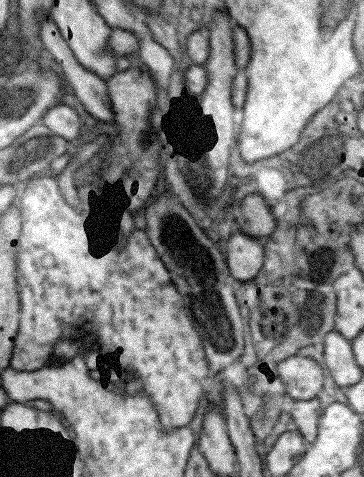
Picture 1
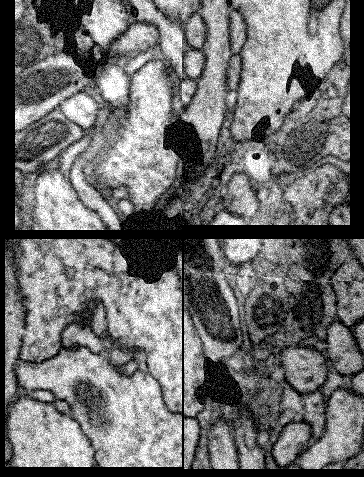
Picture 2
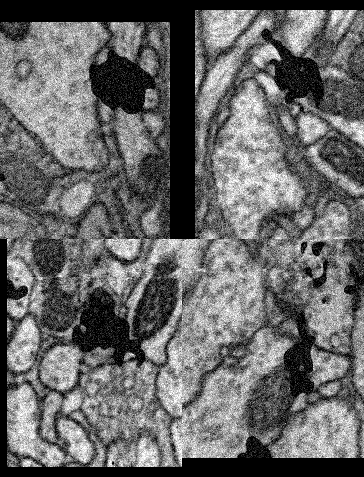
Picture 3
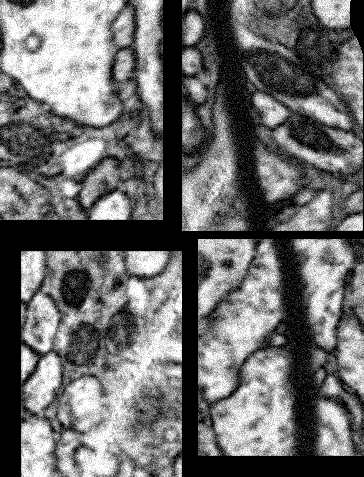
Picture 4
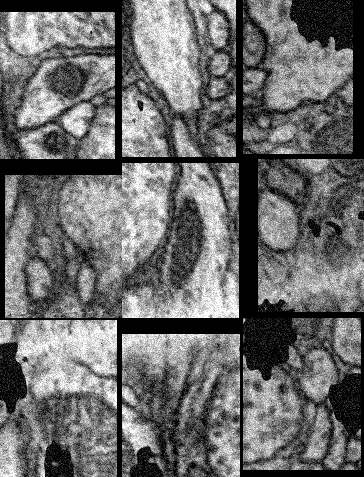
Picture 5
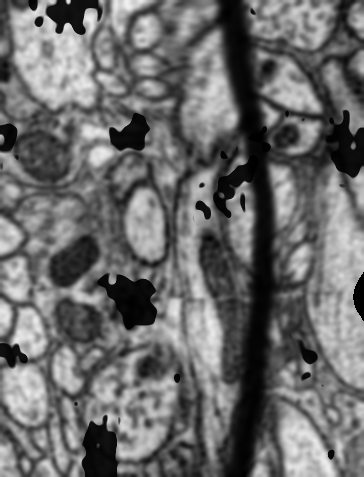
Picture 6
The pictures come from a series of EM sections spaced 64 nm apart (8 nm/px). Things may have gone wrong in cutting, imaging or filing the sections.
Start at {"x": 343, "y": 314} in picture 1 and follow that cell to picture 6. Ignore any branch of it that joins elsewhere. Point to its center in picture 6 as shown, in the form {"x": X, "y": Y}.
{"x": 14, "y": 271}

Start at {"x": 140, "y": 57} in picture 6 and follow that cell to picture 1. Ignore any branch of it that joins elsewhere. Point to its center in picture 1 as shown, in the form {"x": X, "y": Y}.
{"x": 195, "y": 78}

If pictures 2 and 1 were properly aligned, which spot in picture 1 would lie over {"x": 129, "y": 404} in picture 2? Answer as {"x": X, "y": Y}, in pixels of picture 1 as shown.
{"x": 123, "y": 414}

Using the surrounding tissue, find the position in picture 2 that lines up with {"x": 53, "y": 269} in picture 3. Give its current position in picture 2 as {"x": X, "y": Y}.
{"x": 313, "y": 272}

